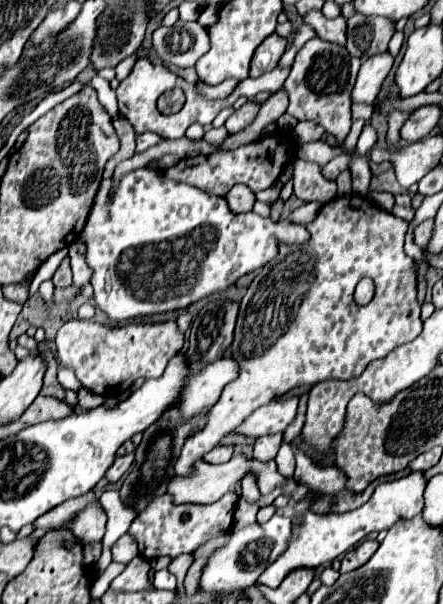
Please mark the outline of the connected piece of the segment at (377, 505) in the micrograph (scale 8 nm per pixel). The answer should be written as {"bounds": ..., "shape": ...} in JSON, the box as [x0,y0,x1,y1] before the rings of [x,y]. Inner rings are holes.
{"bounds":[256,472,426,588],"shape":[[[412,472],[404,478],[392,480],[392,482],[384,482],[376,488],[376,492],[372,494],[372,498],[350,512],[344,514],[326,514],[326,516],[318,516],[314,512],[304,514],[302,522],[296,522],[292,518],[292,536],[288,540],[288,548],[278,556],[278,560],[274,564],[270,564],[260,578],[256,580],[256,586],[268,586],[268,588],[278,588],[280,582],[294,570],[298,568],[318,568],[320,564],[332,562],[336,560],[340,554],[348,552],[350,548],[354,548],[356,544],[362,542],[364,536],[368,536],[370,532],[380,532],[380,530],[388,530],[390,526],[394,526],[398,520],[410,520],[416,514],[422,512],[426,482],[424,482],[424,474],[422,472]]]}

